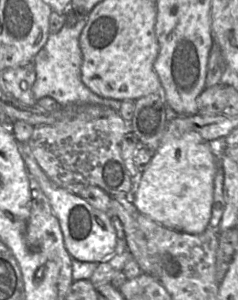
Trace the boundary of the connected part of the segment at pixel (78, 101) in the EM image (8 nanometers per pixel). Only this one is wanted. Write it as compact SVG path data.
M80 16L74 25L64 25L57 33L50 34L45 45L35 55L33 62L36 70L36 80L33 85L33 94L38 101L43 97L51 97L60 107L68 105L97 104L119 111L122 101L107 99L93 93L81 79L81 65L83 61L80 48L80 34L86 25L87 16Z

